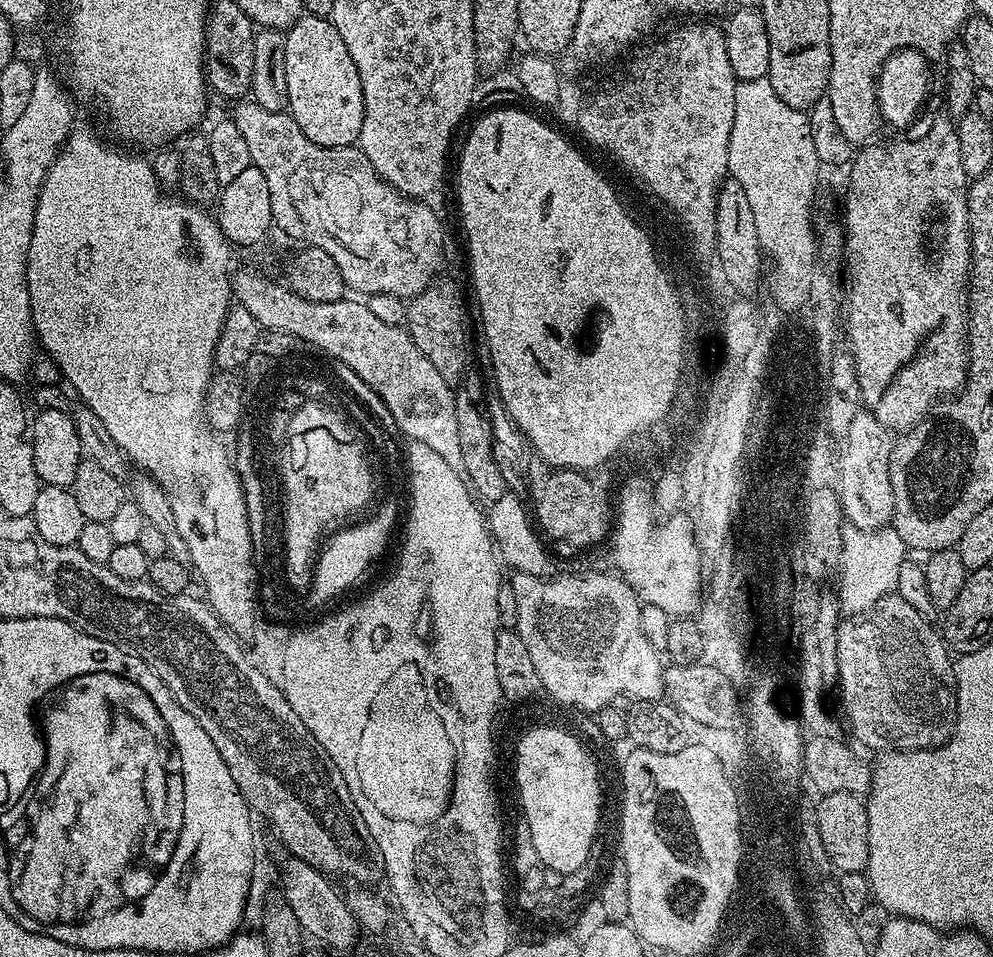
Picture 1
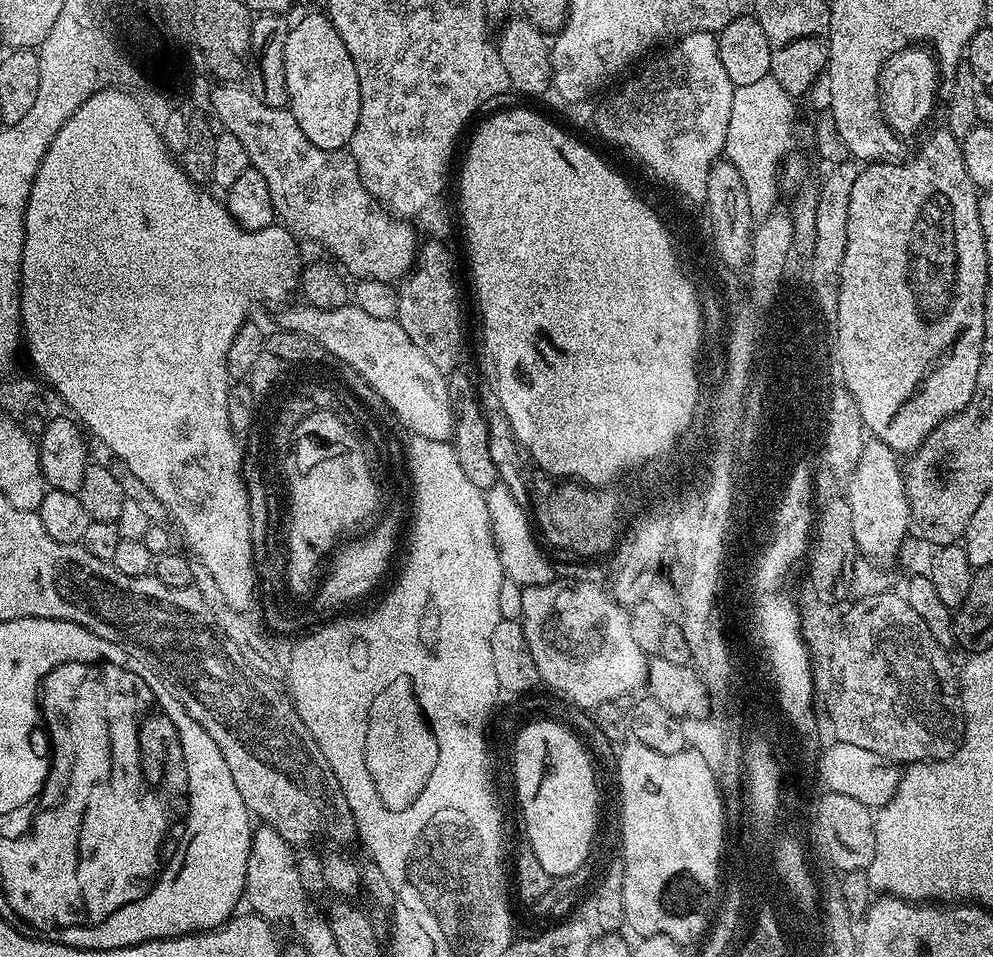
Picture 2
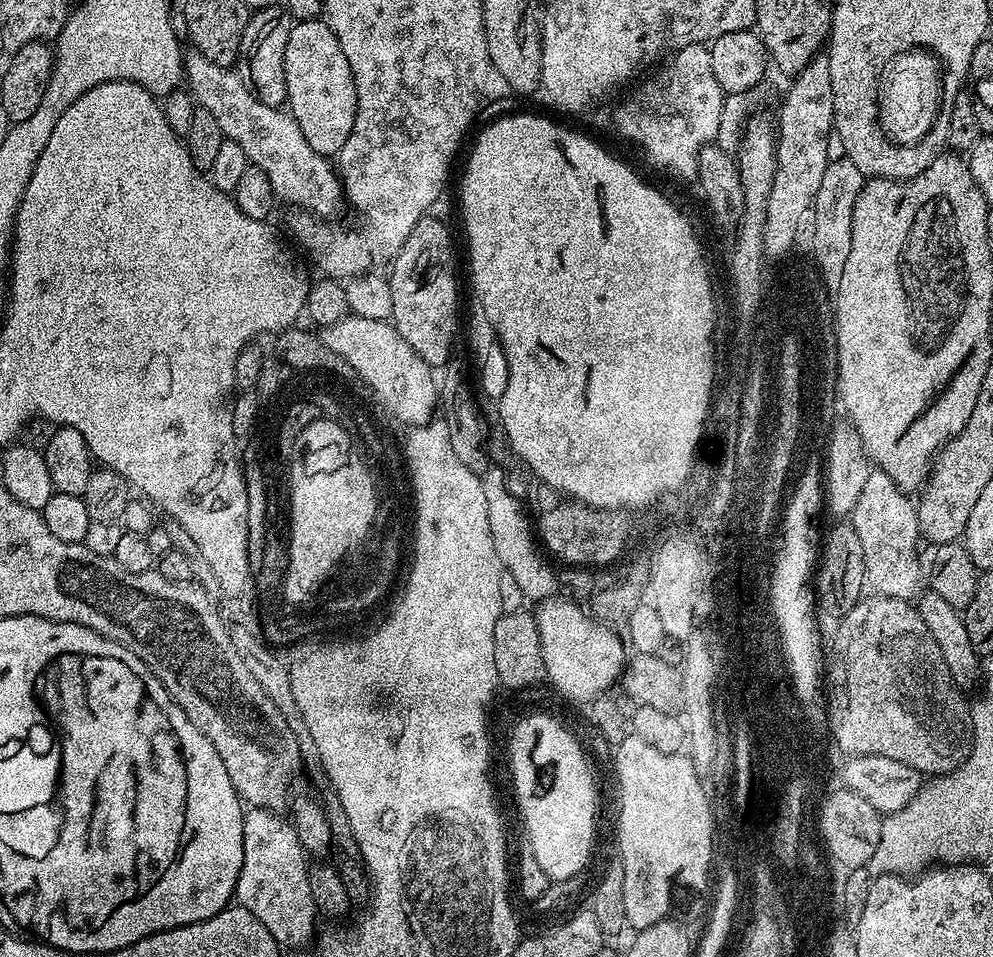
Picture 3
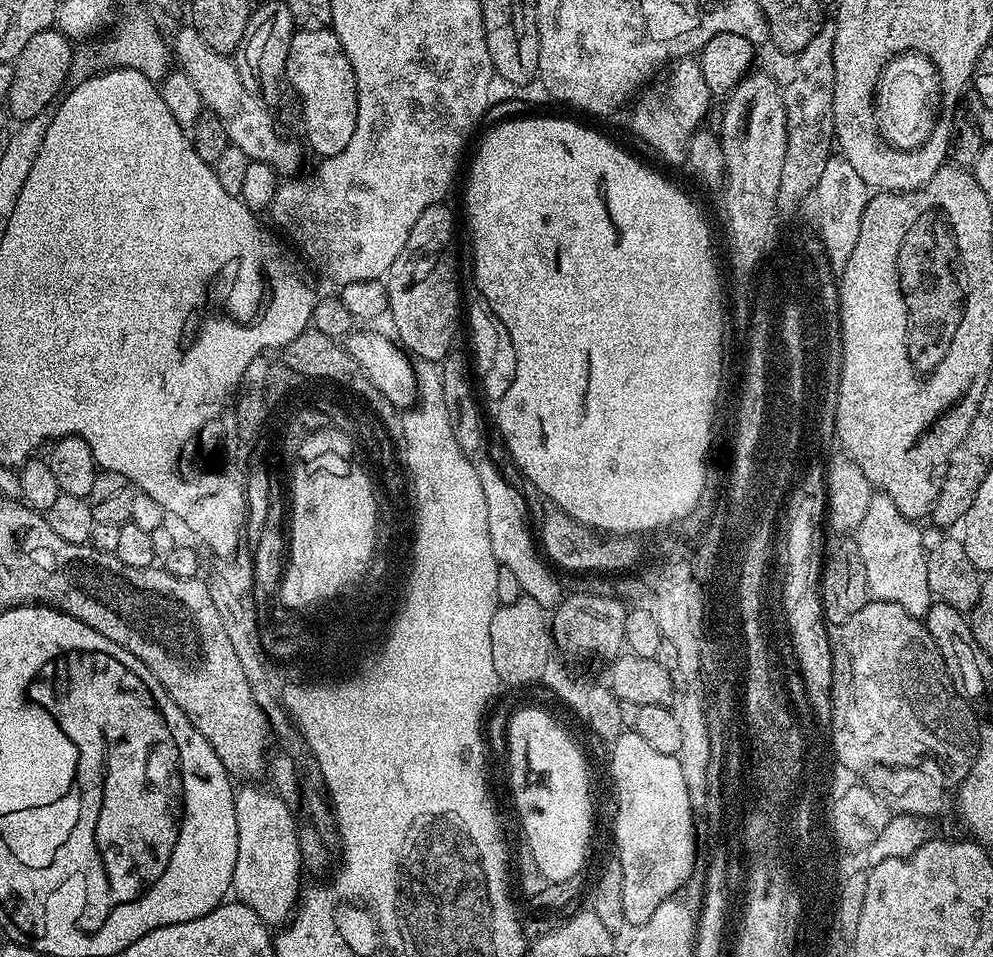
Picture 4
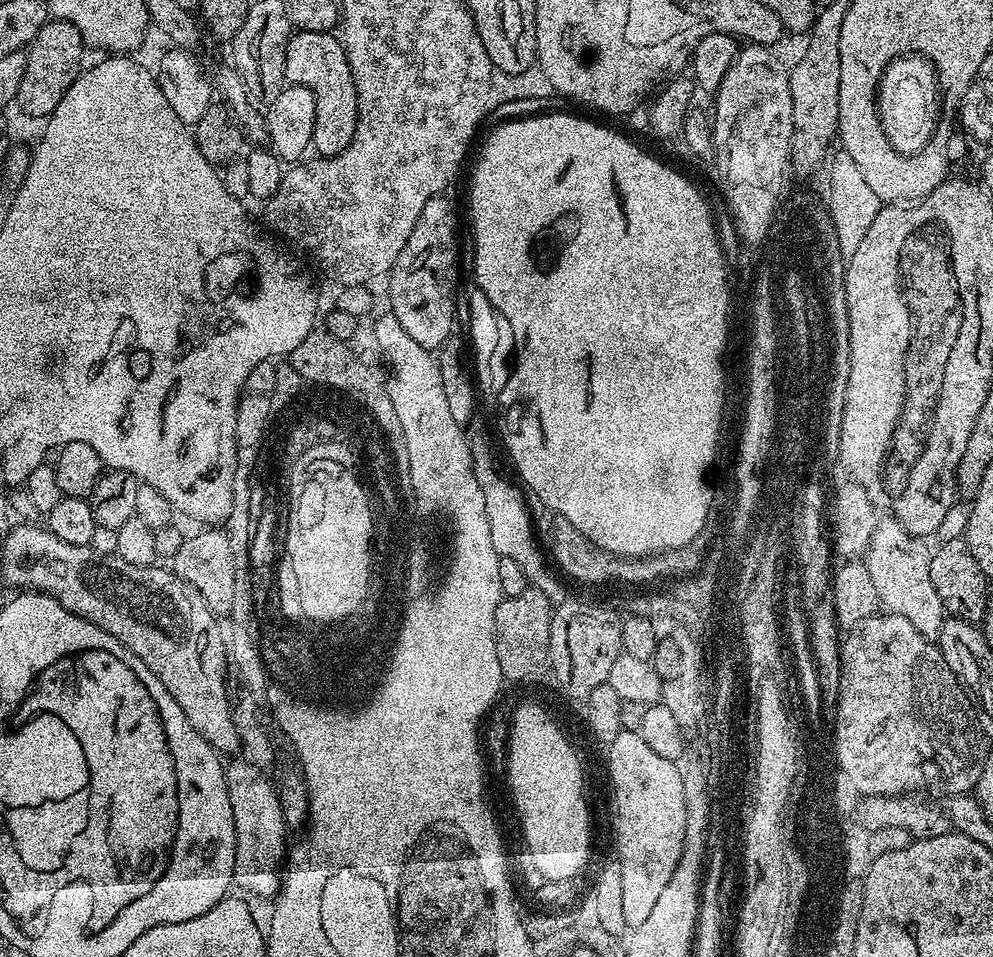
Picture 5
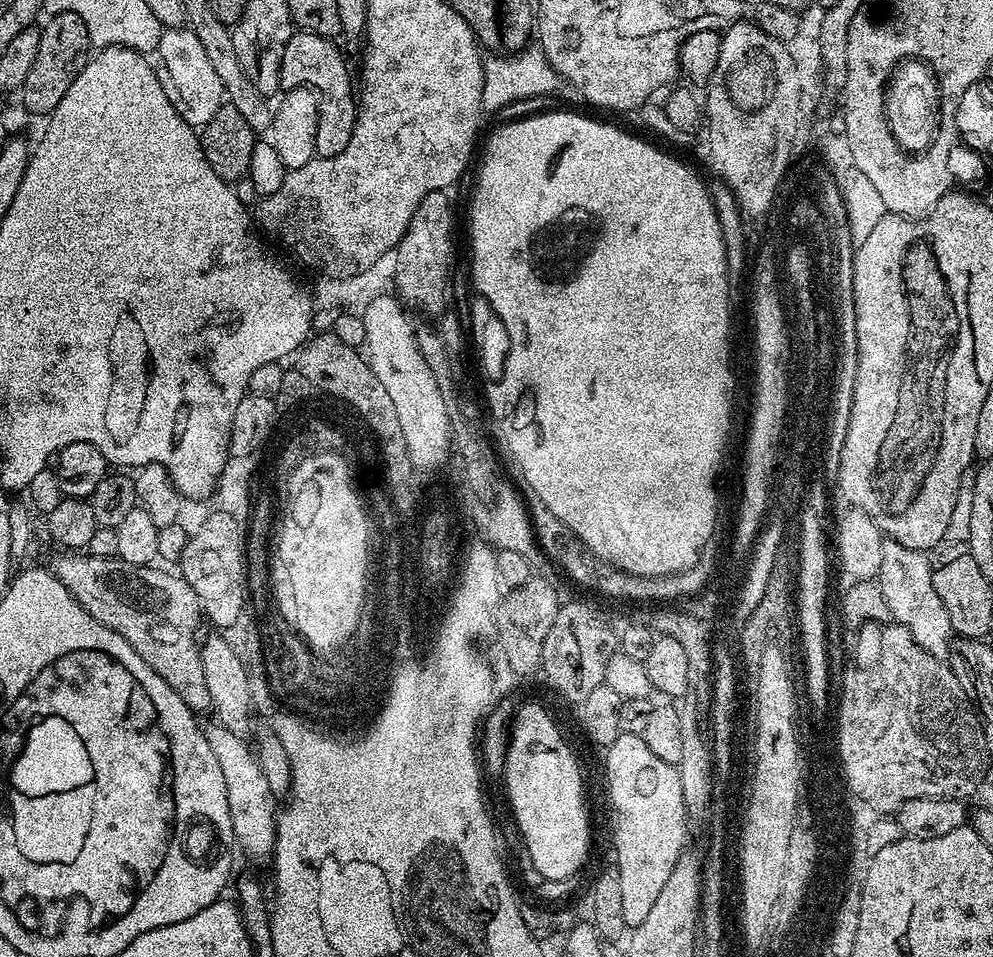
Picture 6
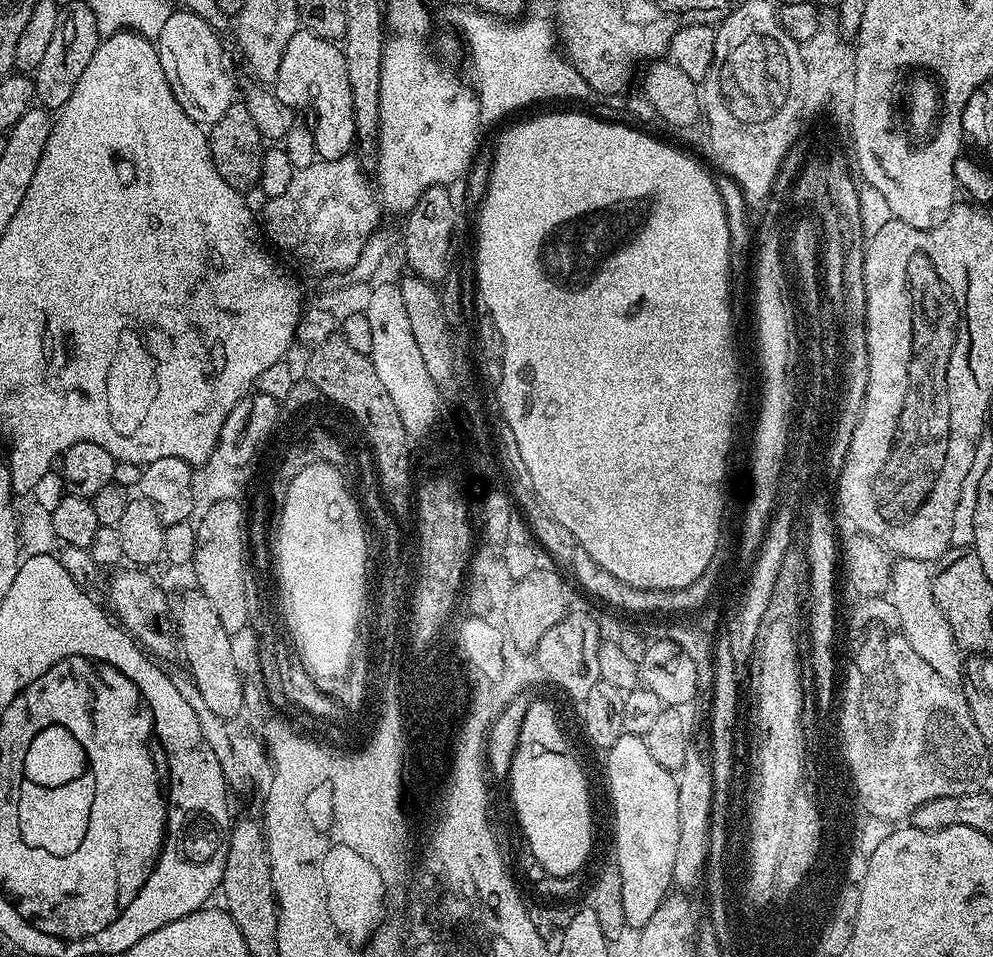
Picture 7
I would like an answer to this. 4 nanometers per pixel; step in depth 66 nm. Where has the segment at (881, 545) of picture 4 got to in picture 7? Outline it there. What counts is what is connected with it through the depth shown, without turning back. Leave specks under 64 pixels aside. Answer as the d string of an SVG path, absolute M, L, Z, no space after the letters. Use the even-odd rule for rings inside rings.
M897 559L892 566L890 599L898 610L901 623L899 635L904 636L910 647L937 674L942 674L946 682L956 684L964 675L965 657L960 643L954 638L954 630L950 630L950 622L946 622L946 614L942 614L942 610L938 610L938 602L934 602L932 573L933 569L923 560Z

